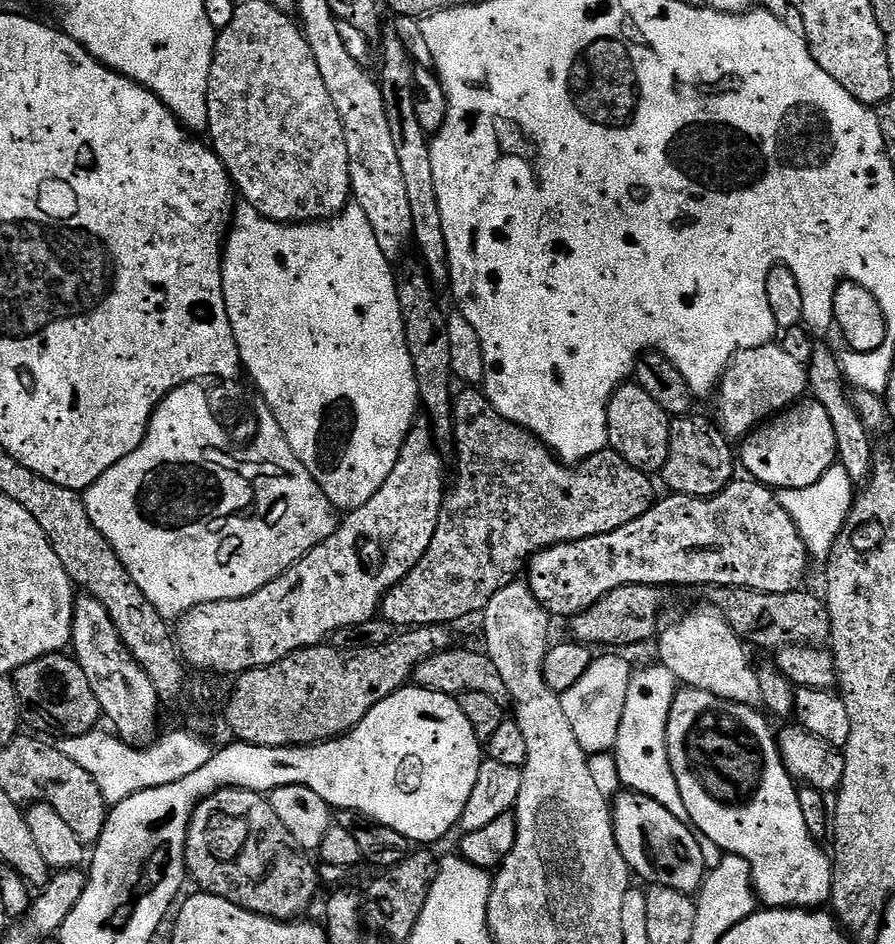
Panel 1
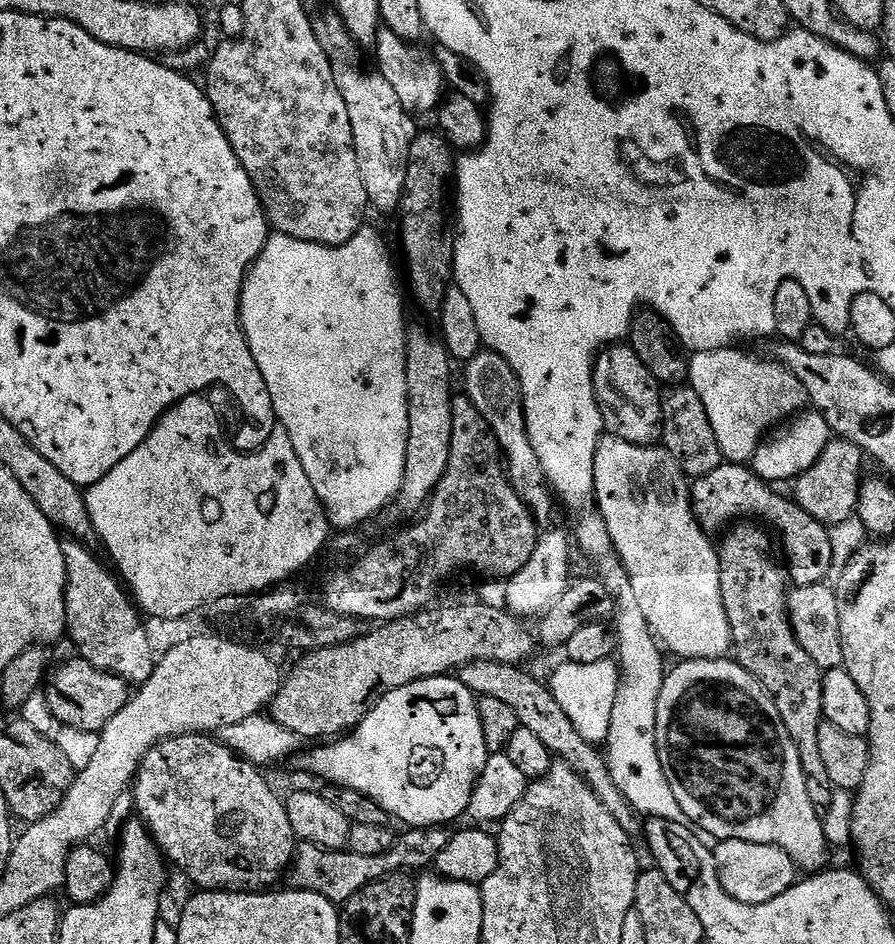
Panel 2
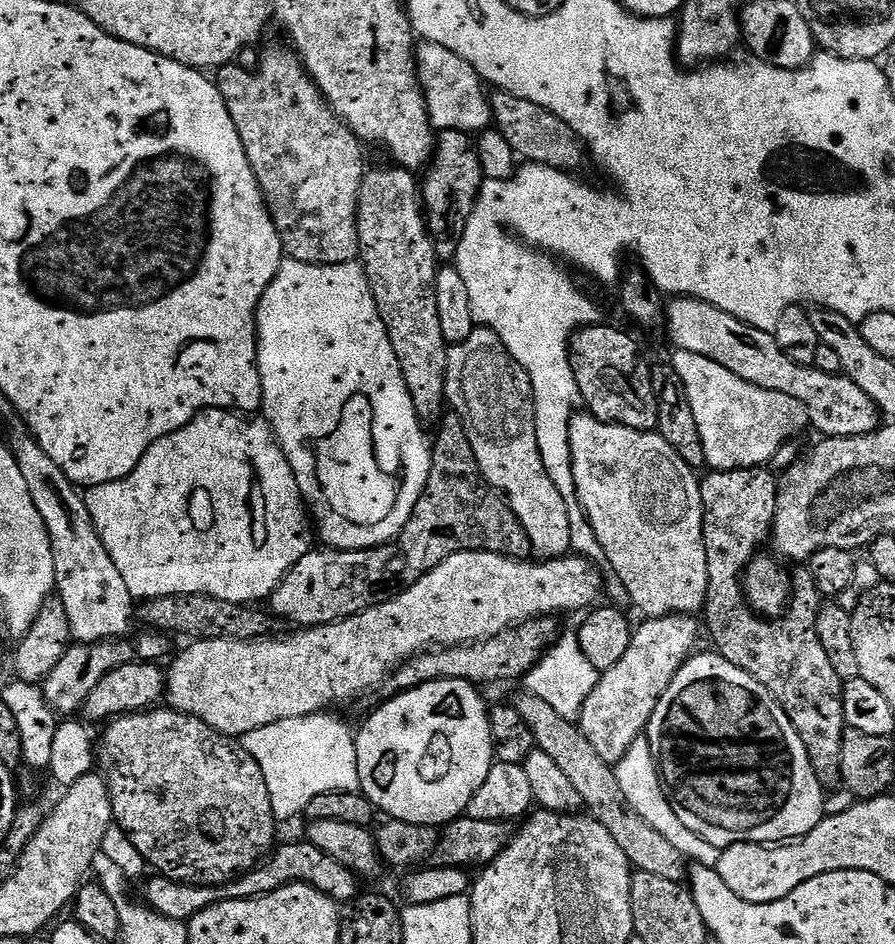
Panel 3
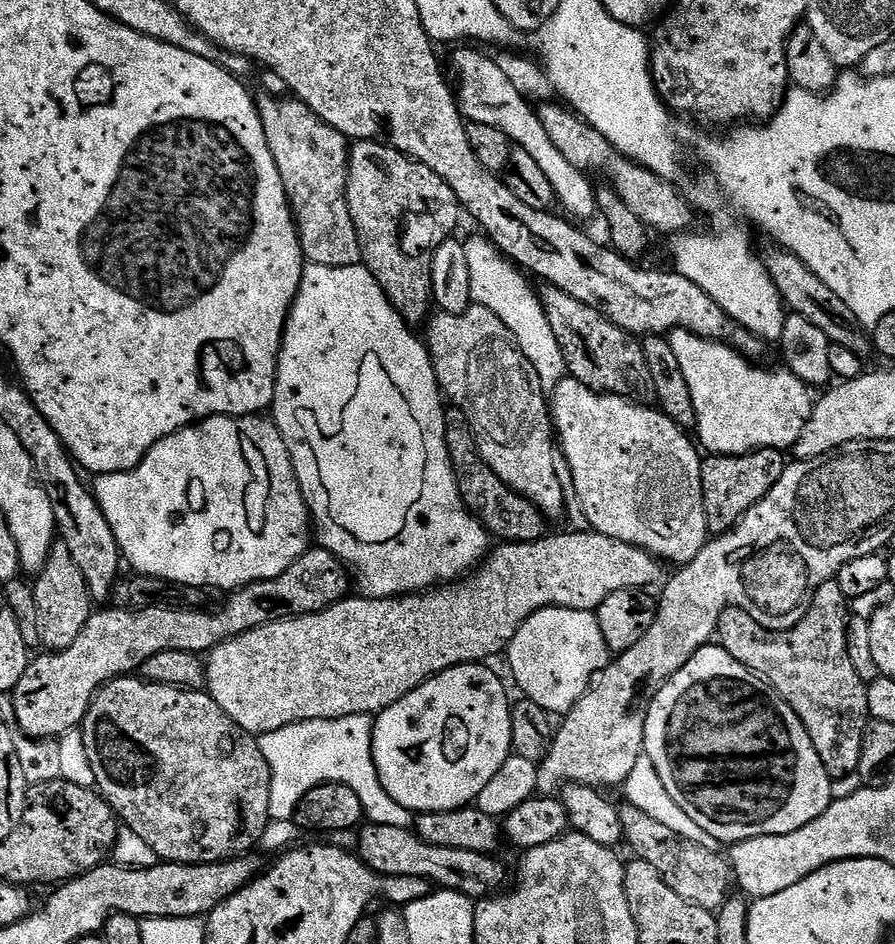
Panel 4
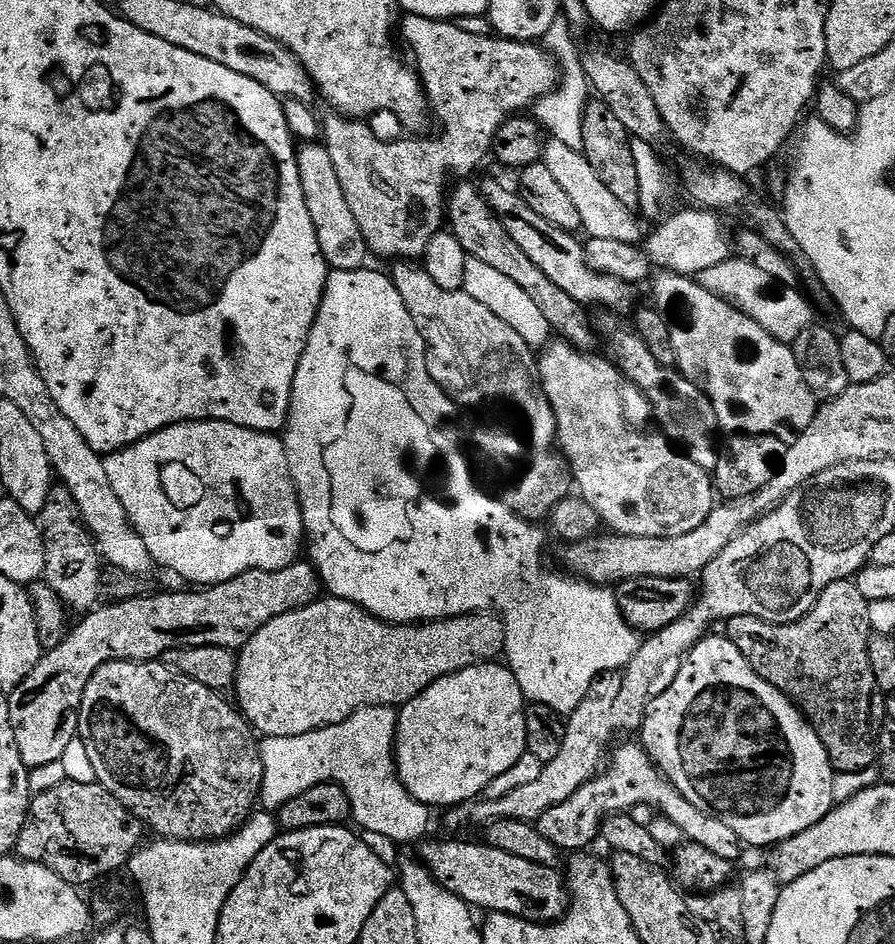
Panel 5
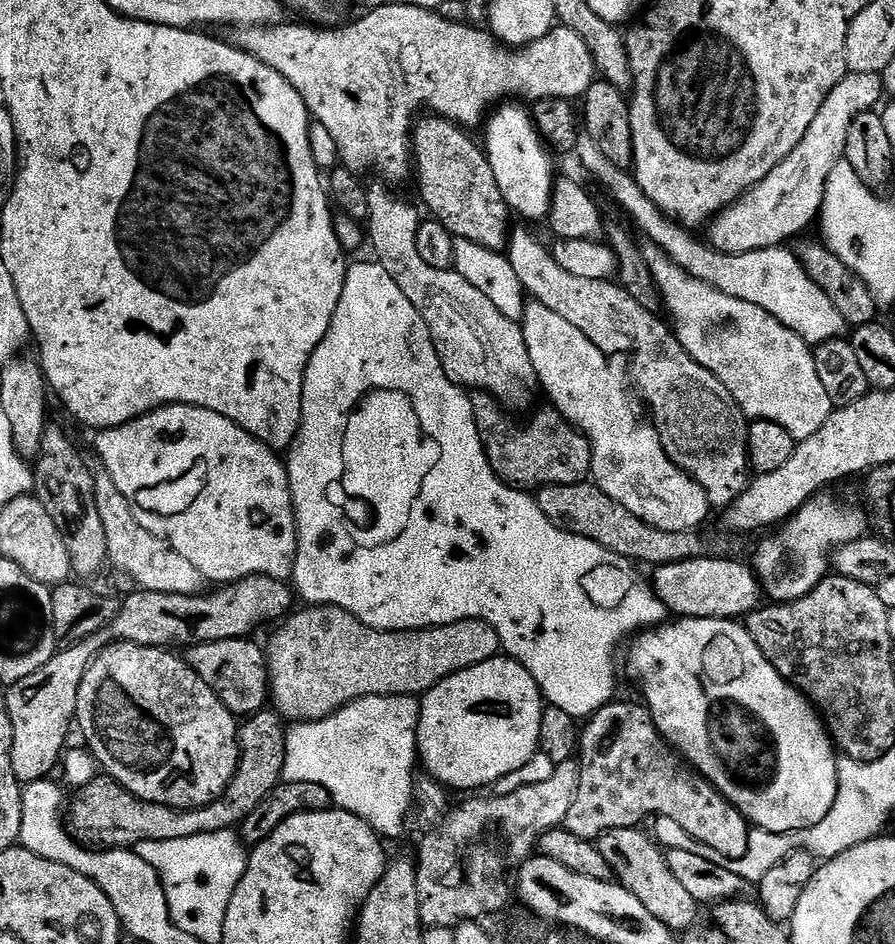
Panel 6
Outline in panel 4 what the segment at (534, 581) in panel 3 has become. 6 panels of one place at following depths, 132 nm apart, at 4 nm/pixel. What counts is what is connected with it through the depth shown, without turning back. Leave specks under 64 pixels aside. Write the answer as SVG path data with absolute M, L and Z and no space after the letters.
M583 530L584 532L564 532L561 536L545 534L541 540L531 540L525 544L514 544L511 542L501 543L500 548L493 547L489 551L486 559L471 574L455 581L445 583L444 588L436 588L433 592L424 592L421 596L411 596L405 594L395 598L363 598L364 600L352 600L345 598L336 604L331 604L326 610L315 612L309 616L294 616L290 620L279 620L266 626L258 626L254 630L244 632L241 636L234 636L232 639L222 642L217 648L212 649L206 656L206 667L204 669L204 679L206 681L206 691L208 695L222 706L225 714L237 724L243 732L253 734L263 734L282 730L282 726L297 724L303 720L333 720L343 716L367 716L369 714L379 714L385 708L394 706L406 694L410 694L418 686L422 686L439 672L445 672L447 668L453 668L459 664L478 664L491 661L491 656L496 656L505 651L509 642L518 634L518 630L538 610L543 608L569 608L570 610L586 610L595 612L610 598L610 594L618 594L618 590L630 590L638 588L641 590L651 589L651 584L659 585L661 561L651 556L646 550L642 550L633 544L627 544L621 540L615 540L609 536L604 536L601 532Z

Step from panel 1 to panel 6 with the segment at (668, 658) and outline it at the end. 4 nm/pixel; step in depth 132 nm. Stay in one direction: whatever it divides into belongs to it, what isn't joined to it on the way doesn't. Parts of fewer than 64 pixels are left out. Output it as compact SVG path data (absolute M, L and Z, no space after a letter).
M532 302L525 307L522 317L522 327L524 329L524 344L528 347L528 357L530 358L530 362L536 371L536 378L539 387L542 389L543 395L545 392L545 394L552 399L549 400L551 407L555 408L556 411L568 421L569 425L571 425L571 427L579 433L579 435L585 436L589 444L592 446L591 479L594 481L596 487L600 488L601 491L606 493L606 495L613 499L614 502L620 503L622 507L625 507L626 510L630 512L630 514L636 515L642 522L649 524L649 526L657 528L660 531L690 532L699 529L699 524L707 518L708 512L710 513L710 505L704 490L694 479L692 479L692 477L688 476L687 473L680 469L679 466L667 456L667 452L663 449L663 444L658 436L643 435L640 430L635 428L634 423L621 420L619 412L616 410L616 387L614 386L614 382L612 380L614 373L608 371L608 368L604 367L604 362L608 357L604 355L602 350L596 348L596 346L594 346L594 344L592 344L592 342L590 342L590 340L582 334L581 330L577 330L576 327L571 325L571 323L566 322L565 319L561 318L557 314L554 314L554 312L548 310L546 306L540 303Z

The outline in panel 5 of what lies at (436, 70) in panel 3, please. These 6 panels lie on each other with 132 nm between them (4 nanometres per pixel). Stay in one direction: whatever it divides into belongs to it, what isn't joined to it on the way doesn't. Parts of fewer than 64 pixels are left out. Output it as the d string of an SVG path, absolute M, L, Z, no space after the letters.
M552 138L545 143L542 163L554 174L568 197L571 197L577 210L579 227L583 230L585 228L589 237L635 245L639 245L645 239L646 232L640 229L641 217L633 209L622 206L618 198L614 198L614 193L602 182L602 178L594 174L594 166L590 166L583 151L572 150L565 143Z

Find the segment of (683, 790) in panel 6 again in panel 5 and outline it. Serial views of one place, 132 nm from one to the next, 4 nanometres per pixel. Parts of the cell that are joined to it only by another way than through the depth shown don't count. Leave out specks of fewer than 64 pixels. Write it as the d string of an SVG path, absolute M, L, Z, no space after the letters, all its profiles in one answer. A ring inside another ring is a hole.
M617 743L611 749L606 760L606 767L597 772L586 786L574 790L566 802L558 802L558 806L550 806L535 821L536 829L546 837L549 842L560 849L564 854L580 854L592 843L597 842L601 835L604 822L611 816L631 813L632 808L656 808L659 815L665 816L674 822L682 834L691 843L710 850L710 854L718 854L718 858L739 861L742 855L742 842L726 822L722 822L710 812L698 810L694 802L690 802L680 791L664 777L660 767L648 757L643 744ZM617 747L617 748L616 748ZM608 768L608 769L607 769Z

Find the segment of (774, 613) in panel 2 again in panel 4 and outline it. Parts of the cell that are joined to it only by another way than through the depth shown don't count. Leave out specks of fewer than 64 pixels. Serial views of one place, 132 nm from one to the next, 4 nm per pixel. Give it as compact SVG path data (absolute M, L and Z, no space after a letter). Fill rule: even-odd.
M759 448L756 452L747 452L744 456L714 456L703 457L702 490L706 502L706 522L708 531L713 537L722 536L746 515L751 508L762 502L766 494L782 478L786 467L785 453L779 448ZM835 579L826 581L816 592L806 618L784 632L762 626L757 617L741 608L726 608L718 629L719 647L767 682L798 714L802 726L806 726L810 734L810 742L814 742L814 750L818 750L818 758L822 758L822 766L833 780L859 773L864 735L868 733L870 723L868 684L858 674L848 653L849 619L849 597L844 596L839 579Z

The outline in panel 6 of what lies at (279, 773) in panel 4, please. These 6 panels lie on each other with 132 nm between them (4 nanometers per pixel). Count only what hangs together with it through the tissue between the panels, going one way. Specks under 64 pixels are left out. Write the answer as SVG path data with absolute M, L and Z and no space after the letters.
M367 696L361 700L355 700L344 708L328 716L324 720L310 720L296 722L286 732L286 754L284 755L283 779L289 784L317 784L332 795L332 803L335 807L343 808L344 811L362 818L381 837L400 836L404 832L404 823L408 820L408 811L414 808L414 779L416 768L418 772L418 749L416 747L416 731L420 725L420 700L416 696Z

